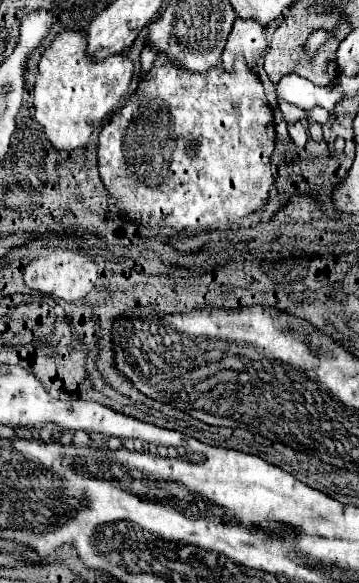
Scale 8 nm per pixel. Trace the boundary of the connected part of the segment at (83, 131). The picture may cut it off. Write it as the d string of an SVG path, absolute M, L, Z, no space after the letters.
M65 31L55 37L51 47L43 53L39 61L39 73L35 79L35 121L43 127L45 137L53 145L55 151L75 151L83 145L87 145L91 133L103 125L109 113L115 113L123 107L123 101L129 91L133 75L133 63L125 55L115 55L107 57L101 63L91 63L85 53L85 31Z

